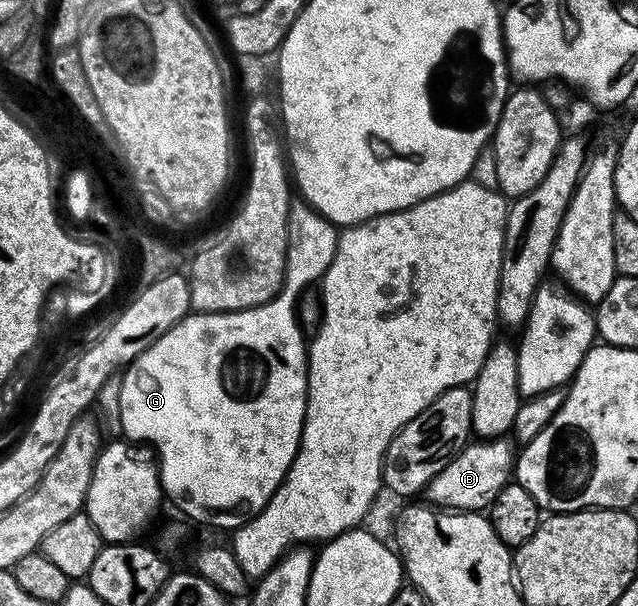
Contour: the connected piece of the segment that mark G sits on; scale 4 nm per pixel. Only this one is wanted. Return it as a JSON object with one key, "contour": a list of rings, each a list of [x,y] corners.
{"contour":[[[301,199],[291,200],[288,219],[286,220],[288,235],[286,236],[286,278],[277,297],[268,303],[257,305],[255,309],[239,309],[236,313],[200,313],[191,312],[183,321],[176,323],[167,333],[160,335],[152,347],[148,347],[134,361],[126,366],[122,374],[120,387],[120,419],[121,432],[131,442],[145,443],[152,447],[160,466],[161,486],[167,498],[174,500],[194,521],[203,521],[206,525],[219,525],[222,529],[233,531],[245,521],[253,517],[265,507],[268,499],[278,490],[280,482],[286,478],[292,459],[298,450],[298,442],[302,439],[302,425],[306,421],[306,374],[308,372],[308,345],[302,337],[304,330],[299,324],[297,303],[303,292],[309,290],[324,274],[336,255],[339,226],[334,225],[324,215],[320,215]]]}

